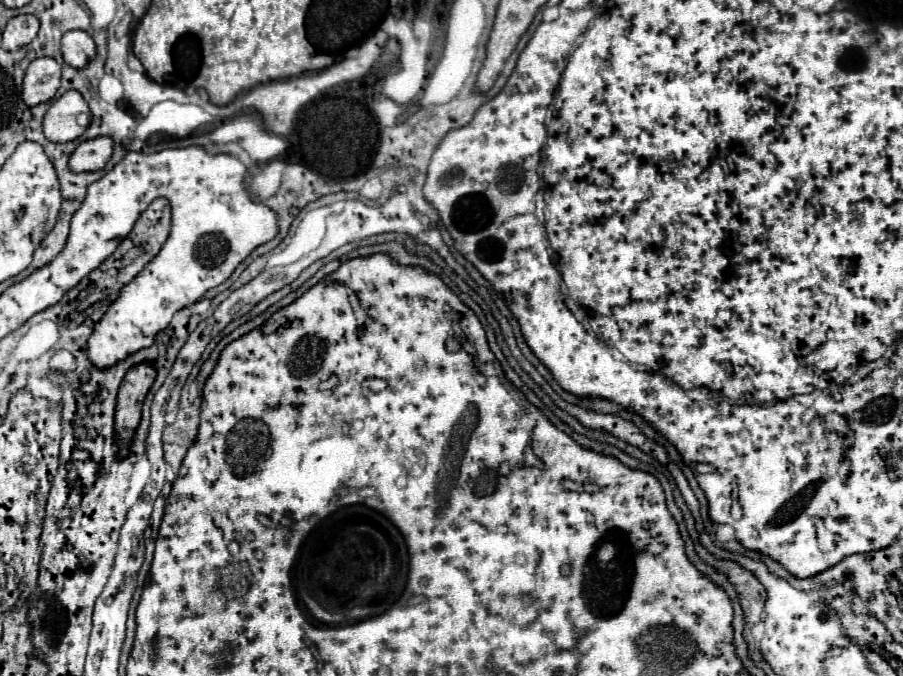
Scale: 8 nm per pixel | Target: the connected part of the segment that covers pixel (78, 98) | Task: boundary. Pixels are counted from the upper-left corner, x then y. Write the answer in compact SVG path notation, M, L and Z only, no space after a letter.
M66 91L44 115L44 135L54 143L78 139L90 123L90 107L78 91Z

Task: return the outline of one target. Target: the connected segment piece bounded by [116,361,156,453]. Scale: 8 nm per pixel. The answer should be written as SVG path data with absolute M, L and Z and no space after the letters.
M148 361L134 365L122 379L116 405L116 433L120 441L120 453L128 453L134 429L140 423L144 397L152 387L154 379L156 379L156 367Z

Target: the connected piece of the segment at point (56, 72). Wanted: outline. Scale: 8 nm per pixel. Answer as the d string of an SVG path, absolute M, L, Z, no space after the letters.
M52 57L34 59L24 75L22 101L32 107L50 101L60 87L60 65Z

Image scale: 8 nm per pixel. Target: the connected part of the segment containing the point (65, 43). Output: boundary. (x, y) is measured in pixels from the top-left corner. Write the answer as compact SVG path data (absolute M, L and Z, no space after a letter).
M68 31L62 37L62 55L68 65L82 69L88 61L92 61L92 57L96 57L96 43L86 31Z

